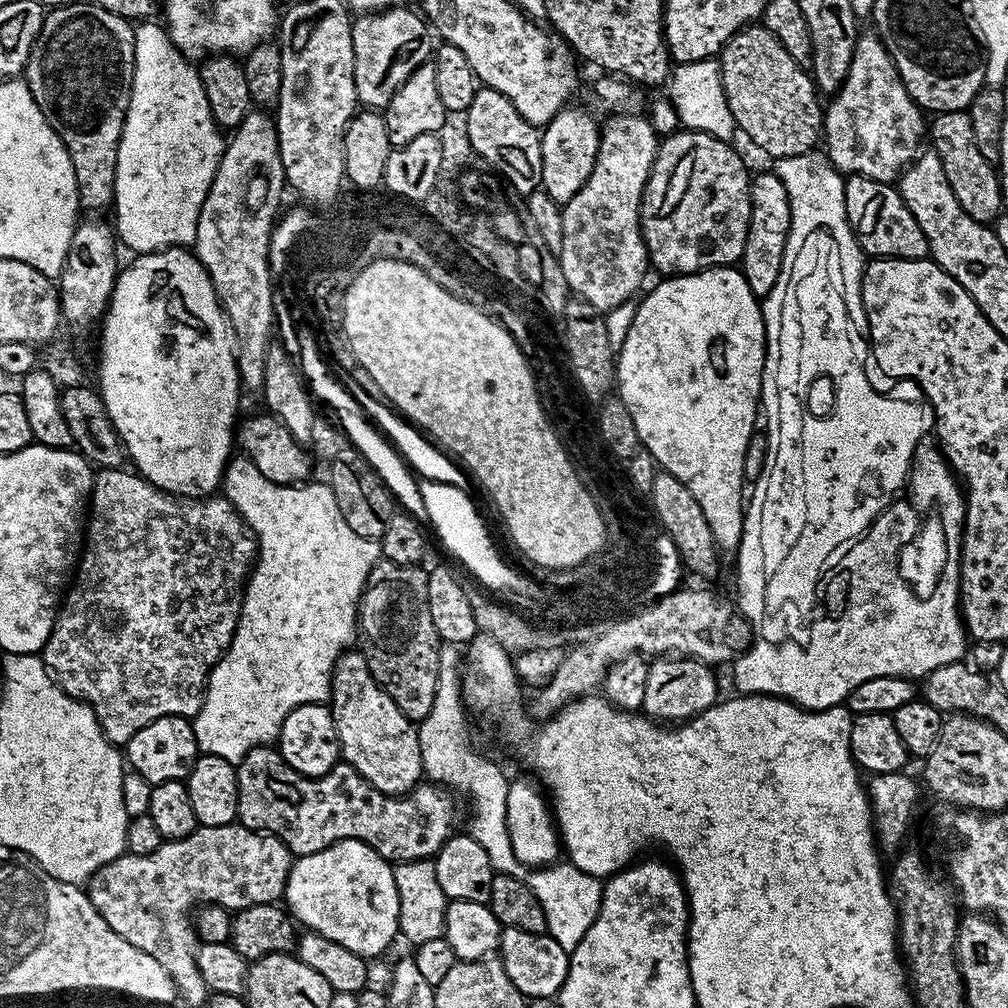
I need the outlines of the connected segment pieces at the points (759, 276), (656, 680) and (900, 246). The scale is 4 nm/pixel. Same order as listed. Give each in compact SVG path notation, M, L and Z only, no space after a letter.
M775 171L760 172L751 177L750 180L750 202L752 209L750 210L750 226L746 234L746 246L744 252L740 255L738 267L744 273L746 282L750 286L750 290L758 298L765 298L777 291L780 282L780 271L782 270L783 254L786 250L786 242L788 235L792 229L792 203L788 201L788 191L782 182L782 178L776 176Z
M690 656L653 659L646 674L643 715L657 722L687 722L693 716L702 714L718 700L716 676L712 672L715 671L703 660L694 660Z
M848 176L844 181L844 205L856 241L869 257L923 260L929 255L922 226L914 222L914 214L910 214L906 202L892 184L883 184L865 176Z

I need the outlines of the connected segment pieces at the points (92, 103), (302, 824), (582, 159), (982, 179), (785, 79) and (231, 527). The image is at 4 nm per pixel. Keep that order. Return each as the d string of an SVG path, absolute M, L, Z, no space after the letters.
M70 2L61 8L45 11L42 30L30 50L30 58L22 78L28 83L34 102L47 118L49 126L60 135L74 166L76 195L81 209L88 214L104 214L116 199L116 167L118 146L124 129L124 119L130 106L134 78L134 46L136 29L124 17L98 6L94 2Z
M272 746L250 750L250 754L246 754L246 758L236 765L236 781L239 823L256 832L276 836L293 857L309 856L340 840L360 840L389 862L426 860L435 857L440 847L454 835L455 828L452 827L456 824L457 797L449 789L431 782L421 782L402 796L387 796L382 790L370 786L358 770L343 762L335 764L324 776L298 774Z
M565 106L549 124L543 125L540 145L542 146L542 178L540 188L550 194L552 201L566 205L590 178L600 145L601 121L595 120L584 108Z
M967 110L935 113L930 120L930 144L942 162L942 170L946 170L946 182L950 182L954 198L958 198L958 206L962 206L962 210L979 224L991 225L1001 219L1000 207L1006 200L1006 193L1000 188L997 169L982 158L974 143L974 125L970 123Z
M763 26L741 28L724 45L718 56L722 90L730 106L737 129L745 132L766 155L771 158L797 156L813 151L821 143L824 127L822 100L818 95L816 81L806 71L805 65L794 62L790 53L782 47L782 42L770 34Z
M101 468L93 475L92 478L92 494L90 497L90 507L86 512L86 535L82 545L82 551L78 557L78 563L74 569L74 579L71 581L70 587L67 589L66 595L63 597L62 603L56 613L56 621L52 627L52 633L47 642L44 643L42 649L42 659L56 685L59 686L66 694L70 694L75 700L80 700L83 704L89 704L94 710L94 714L98 718L98 722L104 731L104 737L109 742L117 746L127 745L130 738L134 738L134 734L138 734L138 730L142 730L142 726L150 726L150 722L154 722L158 718L166 718L167 716L186 716L195 718L200 713L200 707L204 705L204 690L208 687L208 676L212 673L212 668L219 662L221 656L227 652L228 647L232 644L232 639L236 633L236 624L240 621L240 605L244 603L244 586L248 582L250 569L256 559L256 538L251 528L247 527L244 520L238 513L233 504L223 495L213 494L207 498L181 498L173 496L171 492L164 492L161 488L156 488L145 480L143 476L135 471L123 468Z

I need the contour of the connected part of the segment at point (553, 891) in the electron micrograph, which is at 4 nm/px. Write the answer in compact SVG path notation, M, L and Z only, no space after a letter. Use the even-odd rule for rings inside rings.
M553 862L547 866L536 866L527 873L526 879L530 890L534 890L534 898L542 902L542 914L546 914L547 935L562 946L562 950L571 953L586 938L586 930L594 922L600 909L604 884L599 879L574 866L571 862Z

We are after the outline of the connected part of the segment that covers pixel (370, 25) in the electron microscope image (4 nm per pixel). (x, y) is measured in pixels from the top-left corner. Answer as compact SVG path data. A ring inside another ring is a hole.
M401 6L360 14L353 19L356 99L365 109L387 108L394 94L398 94L402 82L406 82L406 78L410 78L418 66L429 63L434 52L434 32L427 19L419 11L416 12Z

